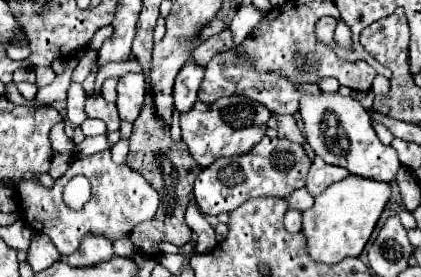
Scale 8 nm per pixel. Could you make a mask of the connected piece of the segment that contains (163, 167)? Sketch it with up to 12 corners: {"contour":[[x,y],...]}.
{"contour":[[140,111],[126,165],[160,195],[148,223],[132,229],[140,253],[160,241],[182,247],[184,221],[200,173],[184,143],[174,143]]}

